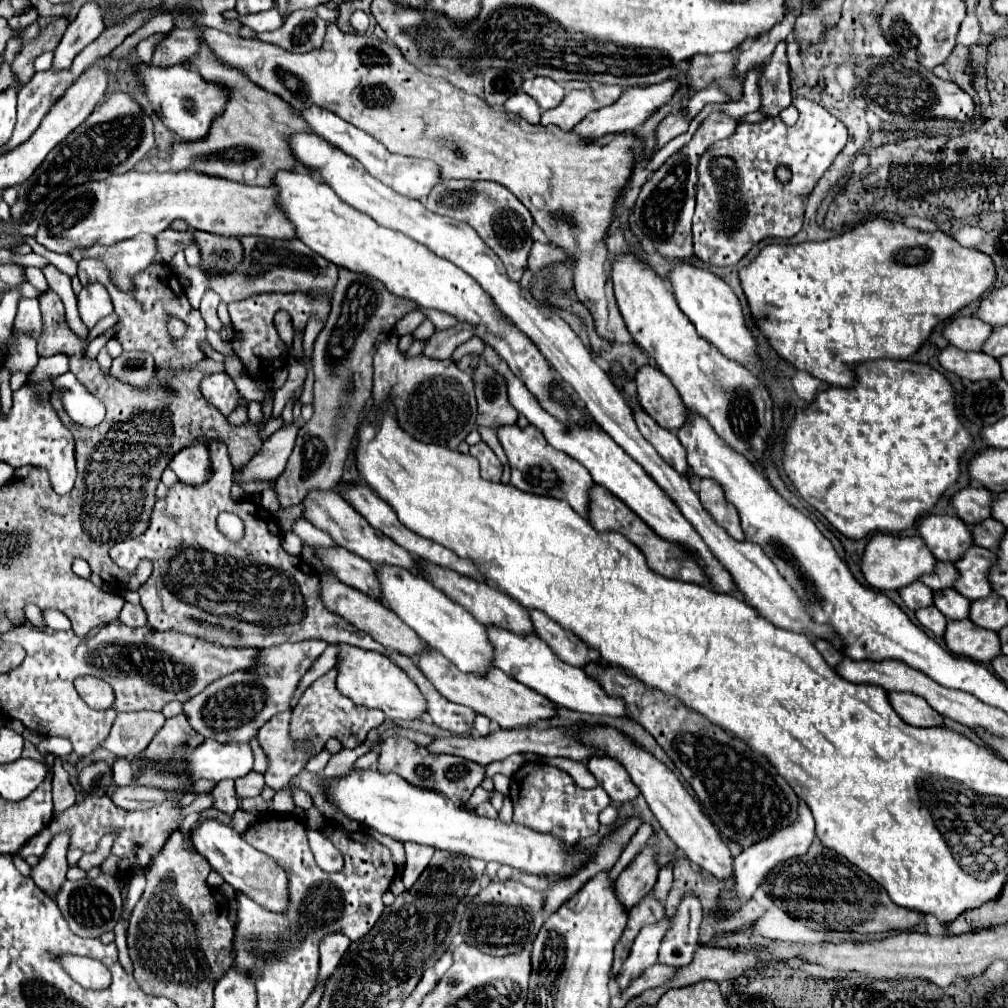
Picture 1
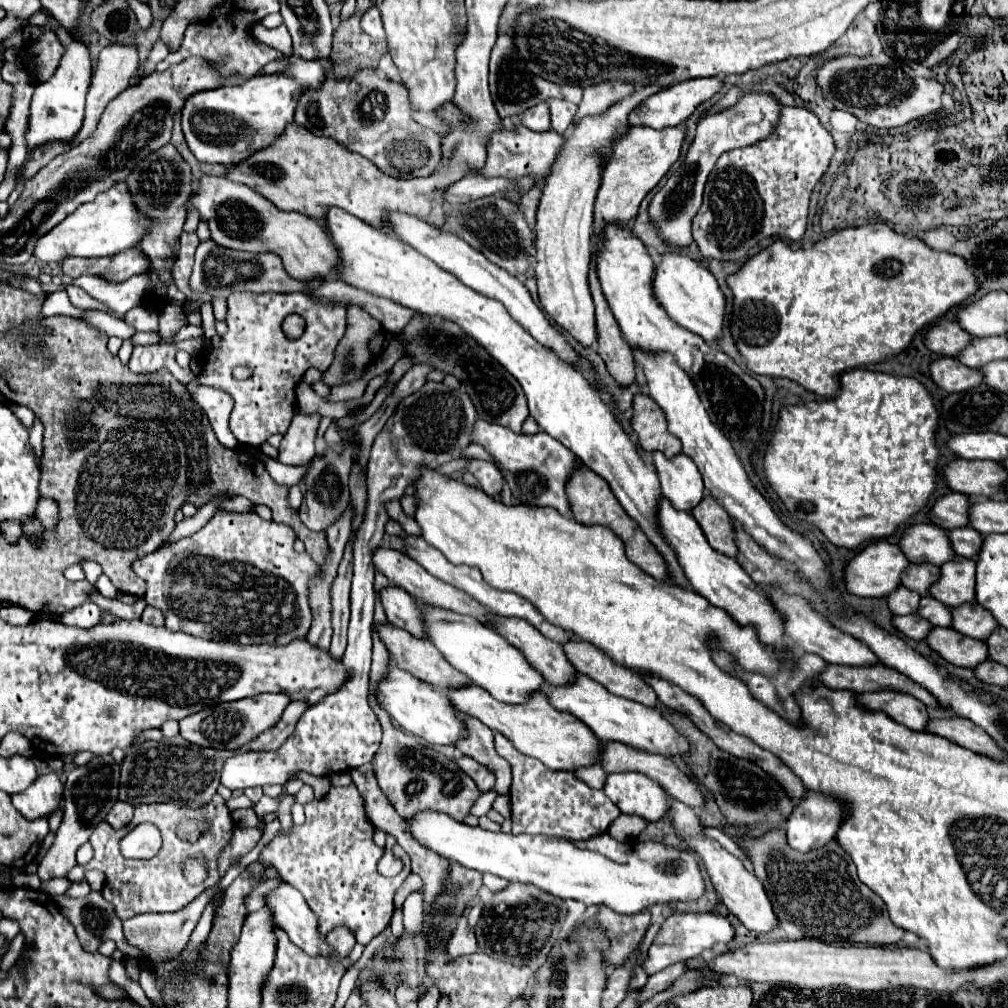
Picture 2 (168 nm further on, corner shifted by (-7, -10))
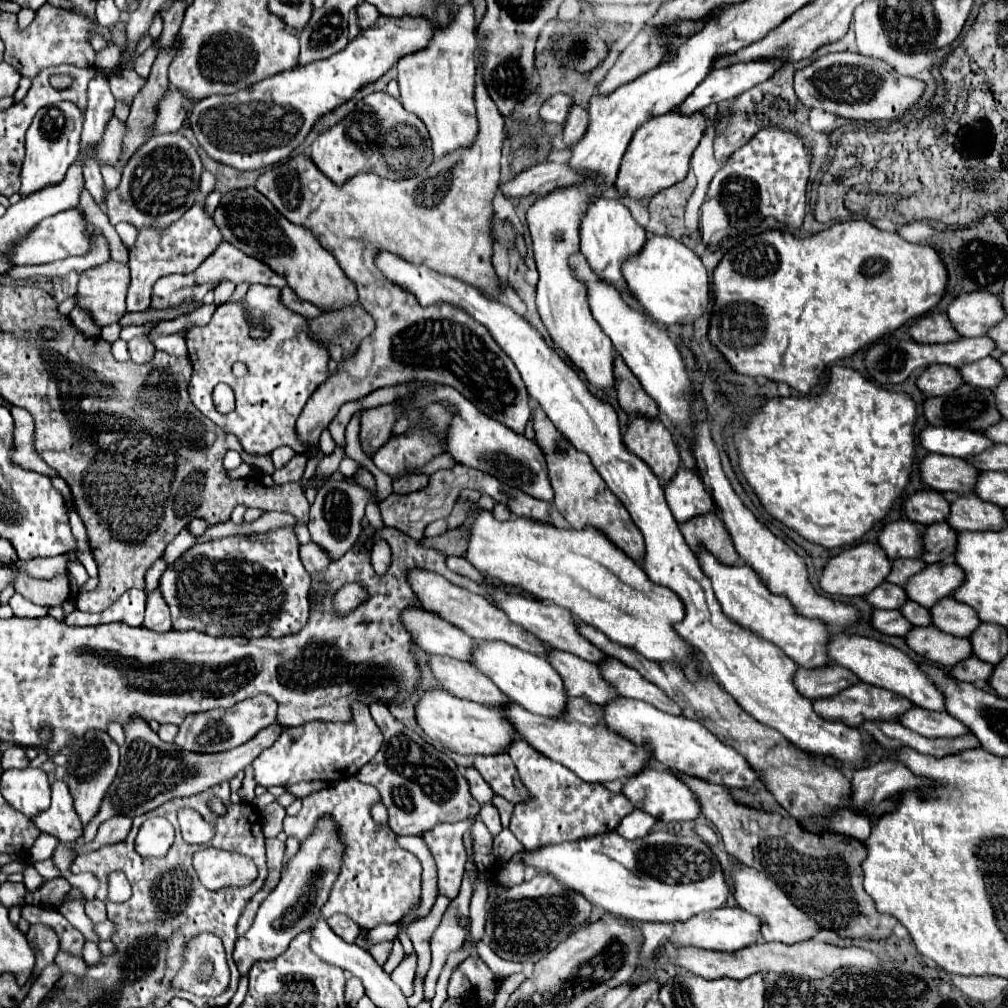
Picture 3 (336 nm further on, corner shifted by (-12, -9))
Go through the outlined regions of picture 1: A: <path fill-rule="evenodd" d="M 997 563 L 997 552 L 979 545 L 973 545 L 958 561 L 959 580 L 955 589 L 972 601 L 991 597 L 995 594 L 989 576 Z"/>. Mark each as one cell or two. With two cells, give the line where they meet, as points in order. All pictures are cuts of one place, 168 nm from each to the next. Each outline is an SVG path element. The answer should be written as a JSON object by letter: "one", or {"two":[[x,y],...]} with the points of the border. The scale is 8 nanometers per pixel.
{"A":"one"}

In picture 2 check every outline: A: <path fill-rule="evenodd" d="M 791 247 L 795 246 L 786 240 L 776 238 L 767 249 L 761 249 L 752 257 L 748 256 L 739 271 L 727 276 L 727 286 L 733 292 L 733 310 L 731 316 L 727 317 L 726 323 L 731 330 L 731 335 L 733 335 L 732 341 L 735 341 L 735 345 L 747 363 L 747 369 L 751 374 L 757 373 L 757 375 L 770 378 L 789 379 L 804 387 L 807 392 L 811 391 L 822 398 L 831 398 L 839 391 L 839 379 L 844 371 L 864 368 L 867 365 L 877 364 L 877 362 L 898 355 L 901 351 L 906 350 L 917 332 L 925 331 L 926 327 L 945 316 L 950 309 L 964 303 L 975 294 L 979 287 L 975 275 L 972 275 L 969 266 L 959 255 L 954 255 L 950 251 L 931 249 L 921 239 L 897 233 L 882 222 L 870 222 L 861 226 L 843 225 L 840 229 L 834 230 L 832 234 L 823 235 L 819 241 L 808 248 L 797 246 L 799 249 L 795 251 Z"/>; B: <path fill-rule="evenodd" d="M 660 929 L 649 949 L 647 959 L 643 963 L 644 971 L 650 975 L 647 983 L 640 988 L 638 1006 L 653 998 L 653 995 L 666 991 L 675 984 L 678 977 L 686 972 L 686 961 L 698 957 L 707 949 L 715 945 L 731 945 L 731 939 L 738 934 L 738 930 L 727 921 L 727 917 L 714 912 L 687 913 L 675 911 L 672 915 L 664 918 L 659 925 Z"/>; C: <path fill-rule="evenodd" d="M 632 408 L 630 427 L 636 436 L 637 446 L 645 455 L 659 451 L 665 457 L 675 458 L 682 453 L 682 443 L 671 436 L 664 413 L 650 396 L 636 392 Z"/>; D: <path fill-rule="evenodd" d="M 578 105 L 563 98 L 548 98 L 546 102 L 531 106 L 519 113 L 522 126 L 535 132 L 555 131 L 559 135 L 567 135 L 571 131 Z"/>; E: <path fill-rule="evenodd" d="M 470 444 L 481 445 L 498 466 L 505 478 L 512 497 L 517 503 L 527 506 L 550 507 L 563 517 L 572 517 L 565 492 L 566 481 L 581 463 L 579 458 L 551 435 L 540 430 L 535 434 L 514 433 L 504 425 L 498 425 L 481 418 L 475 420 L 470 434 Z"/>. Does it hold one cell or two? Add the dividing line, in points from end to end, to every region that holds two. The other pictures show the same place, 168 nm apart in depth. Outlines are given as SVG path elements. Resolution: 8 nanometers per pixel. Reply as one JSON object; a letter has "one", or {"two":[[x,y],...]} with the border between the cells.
{"A":"one","B":{"two":[[684,962],[674,962],[650,975]]},"C":"one","D":{"two":[[547,101],[550,127],[552,129]]},"E":"one"}

